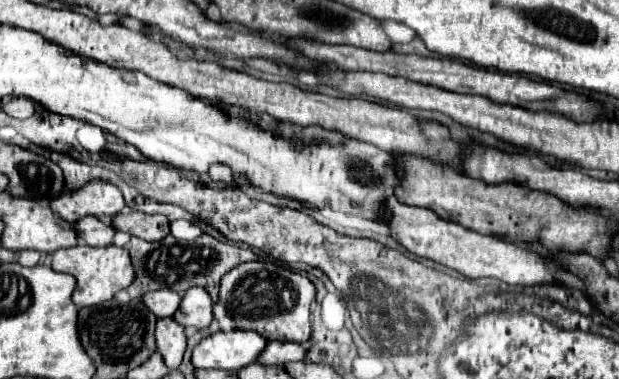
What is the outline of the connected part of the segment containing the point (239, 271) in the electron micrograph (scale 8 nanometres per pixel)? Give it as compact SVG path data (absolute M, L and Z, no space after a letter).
M245 262L227 272L221 280L219 302L241 330L255 330L267 340L307 342L311 336L309 308L315 300L315 286L299 272L293 272L277 262Z

